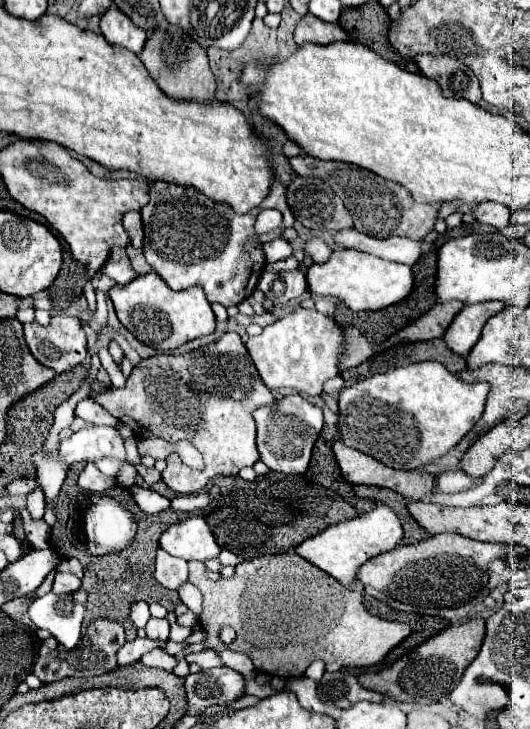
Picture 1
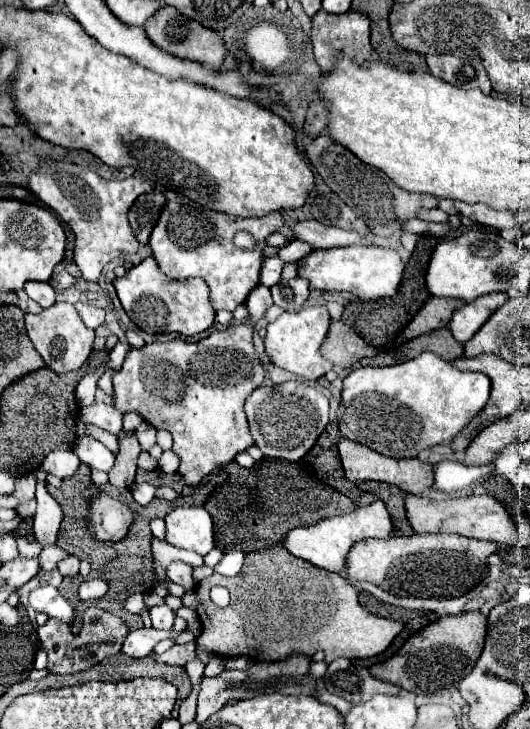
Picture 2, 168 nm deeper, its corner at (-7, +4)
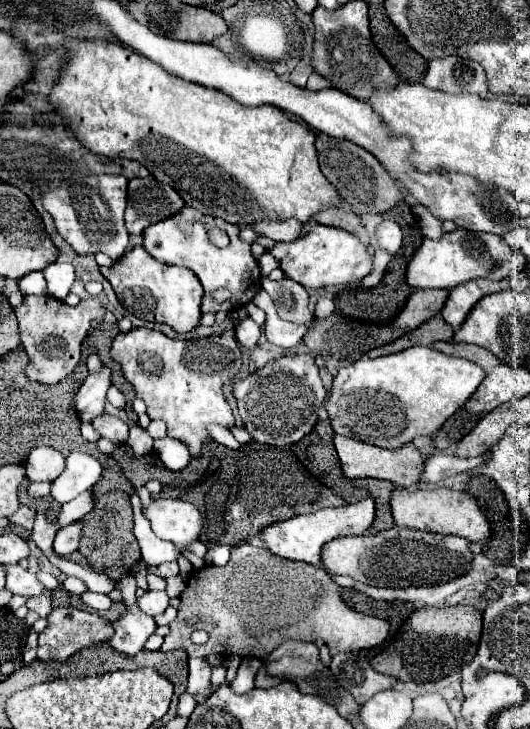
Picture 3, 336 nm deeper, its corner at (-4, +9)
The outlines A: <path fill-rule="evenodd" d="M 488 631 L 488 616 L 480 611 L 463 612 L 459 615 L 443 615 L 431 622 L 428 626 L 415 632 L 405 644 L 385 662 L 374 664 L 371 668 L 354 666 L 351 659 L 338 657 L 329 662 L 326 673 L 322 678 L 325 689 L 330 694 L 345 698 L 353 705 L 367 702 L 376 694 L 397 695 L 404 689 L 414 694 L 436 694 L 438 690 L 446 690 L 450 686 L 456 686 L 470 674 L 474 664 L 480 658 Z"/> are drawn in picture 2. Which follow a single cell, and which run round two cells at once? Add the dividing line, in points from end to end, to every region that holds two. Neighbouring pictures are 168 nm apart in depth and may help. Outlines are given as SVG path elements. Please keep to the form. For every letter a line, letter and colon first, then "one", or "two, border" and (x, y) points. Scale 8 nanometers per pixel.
A: two, border (369, 669), (379, 679), (395, 683), (403, 688)

